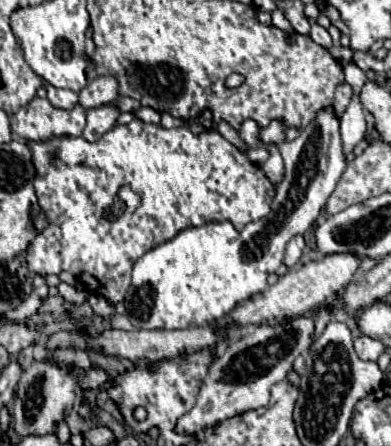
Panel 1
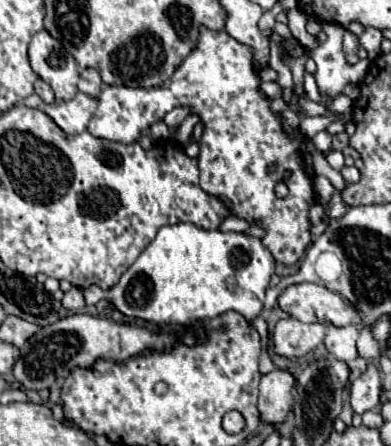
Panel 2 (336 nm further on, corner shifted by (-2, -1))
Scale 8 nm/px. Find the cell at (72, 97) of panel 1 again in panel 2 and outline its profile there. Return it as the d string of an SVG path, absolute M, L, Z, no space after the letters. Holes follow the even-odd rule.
M38 79L38 81L34 83L34 91L36 91L36 95L40 95L40 99L42 99L44 103L54 103L54 91L52 91L52 87L50 87L46 81Z

